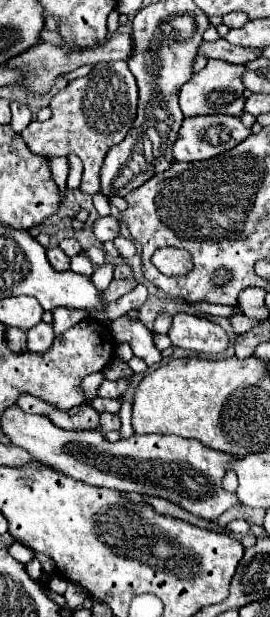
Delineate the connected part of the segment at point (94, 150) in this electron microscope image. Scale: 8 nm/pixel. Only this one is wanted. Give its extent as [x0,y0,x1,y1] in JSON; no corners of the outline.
[21,62,137,194]

